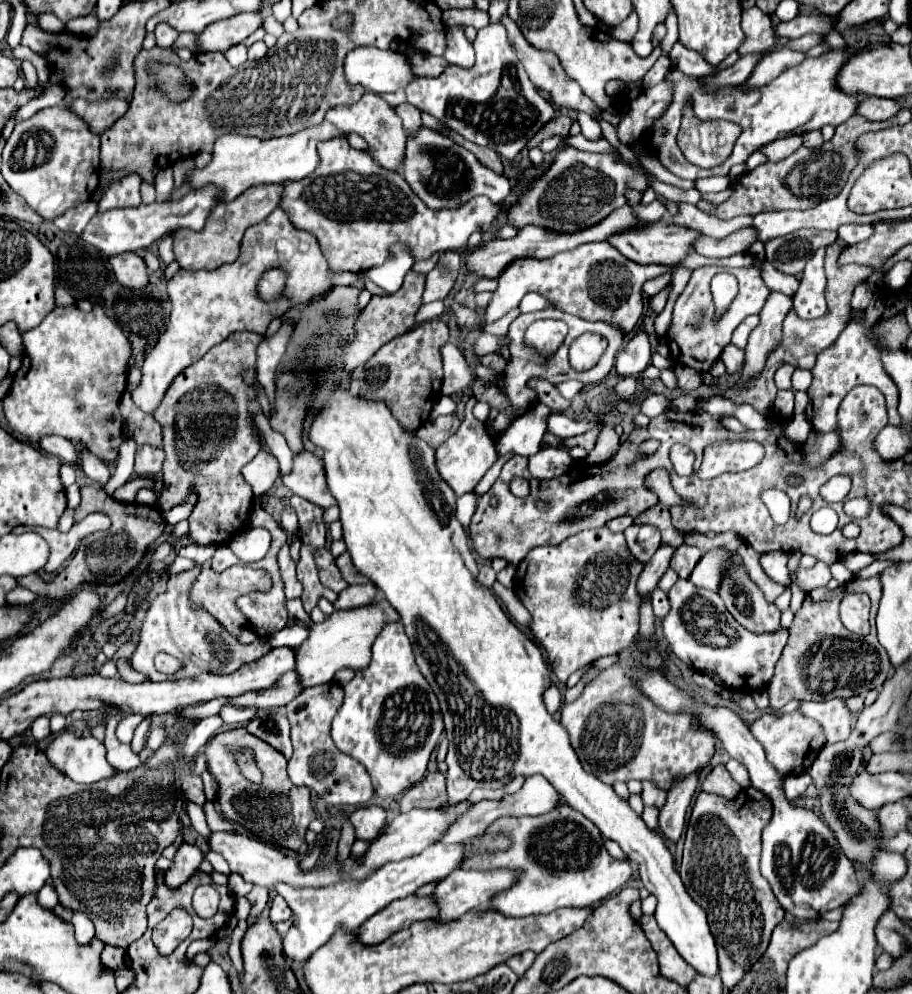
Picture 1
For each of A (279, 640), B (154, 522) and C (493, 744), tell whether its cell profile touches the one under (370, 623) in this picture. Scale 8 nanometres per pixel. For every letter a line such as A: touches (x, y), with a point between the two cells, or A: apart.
A: touches (306, 629)
B: apart
C: touches (392, 607)

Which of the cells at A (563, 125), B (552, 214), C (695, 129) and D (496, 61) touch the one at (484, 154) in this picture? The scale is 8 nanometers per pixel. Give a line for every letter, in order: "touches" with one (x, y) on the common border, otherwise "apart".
A: apart
B: apart
C: apart
D: touches (481, 145)

